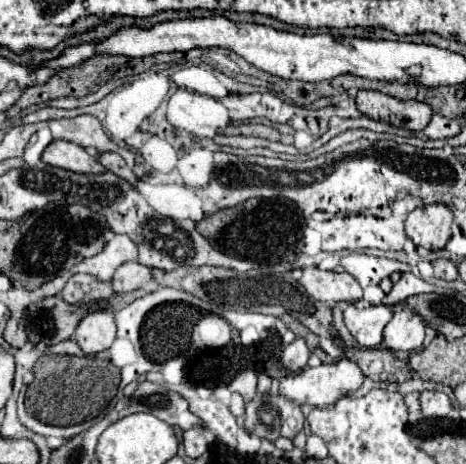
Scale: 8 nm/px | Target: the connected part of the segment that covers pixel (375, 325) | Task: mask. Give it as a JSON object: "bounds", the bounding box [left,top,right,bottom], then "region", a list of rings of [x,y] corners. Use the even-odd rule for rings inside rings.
{"bounds":[344,304,392,348],"region":[[[348,304],[344,310],[344,324],[360,348],[376,348],[382,342],[382,330],[390,322],[392,312],[388,306],[358,308]]]}

